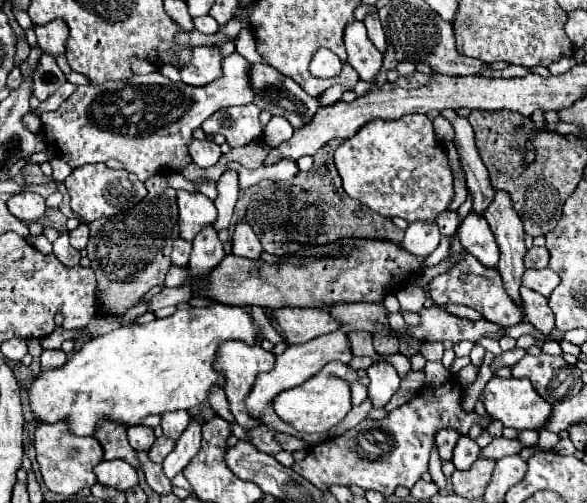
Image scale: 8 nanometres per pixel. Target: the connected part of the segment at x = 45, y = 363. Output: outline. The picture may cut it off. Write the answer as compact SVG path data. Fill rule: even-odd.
M56 349L56 351L44 351L40 355L40 361L42 361L42 371L50 371L50 369L58 369L66 363L66 353L62 349Z

